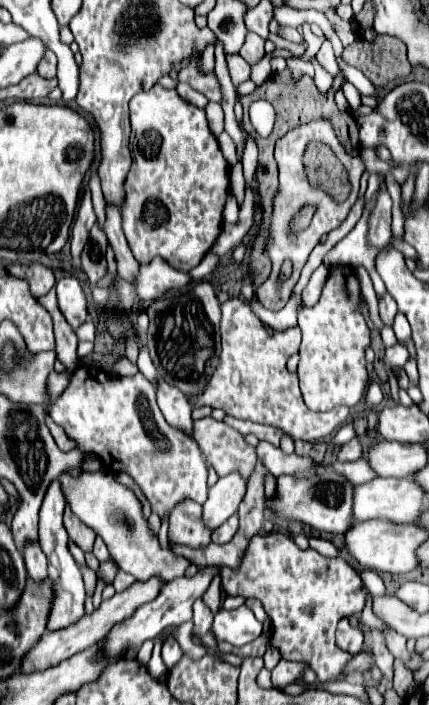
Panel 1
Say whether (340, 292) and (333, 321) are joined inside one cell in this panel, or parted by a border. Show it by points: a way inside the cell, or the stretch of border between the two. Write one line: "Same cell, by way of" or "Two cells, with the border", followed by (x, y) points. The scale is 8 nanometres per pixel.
Same cell, by way of (340, 307)

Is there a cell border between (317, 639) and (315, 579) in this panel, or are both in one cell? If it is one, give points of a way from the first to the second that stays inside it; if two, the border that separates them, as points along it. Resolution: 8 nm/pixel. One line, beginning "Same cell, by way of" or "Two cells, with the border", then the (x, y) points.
Same cell, by way of (325, 610)

